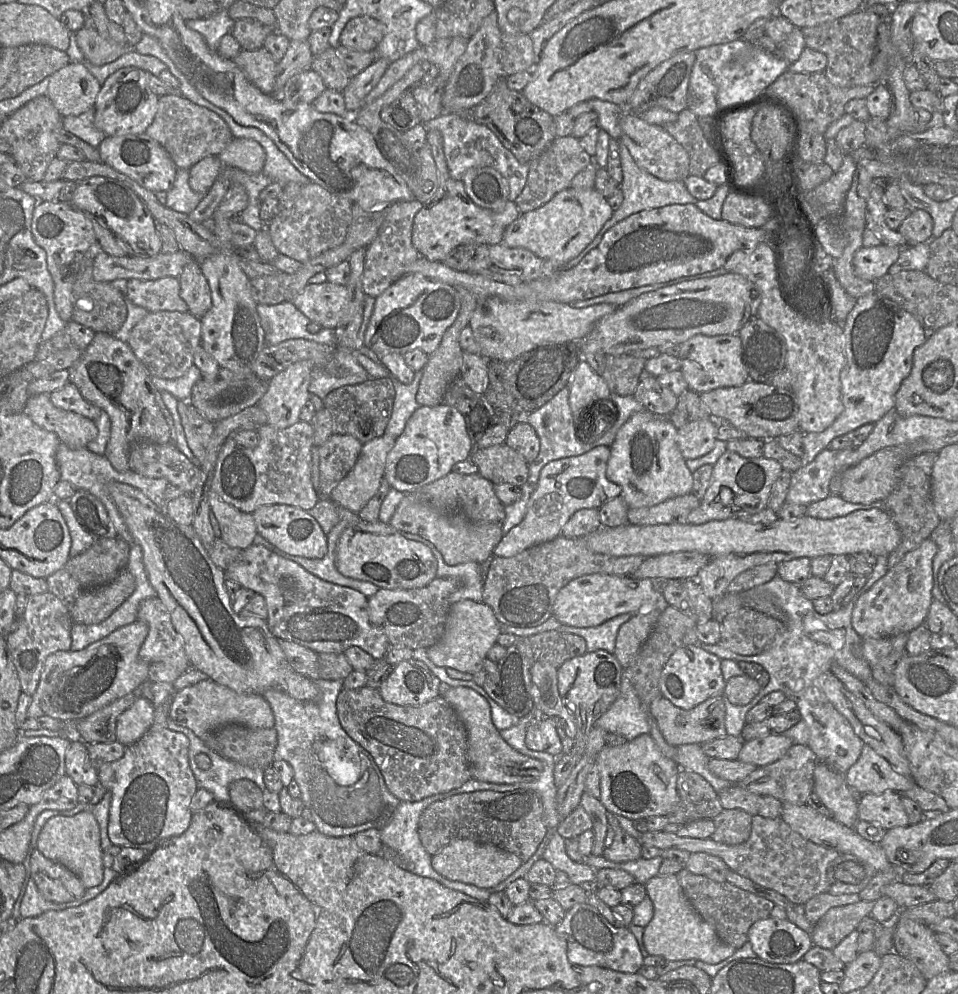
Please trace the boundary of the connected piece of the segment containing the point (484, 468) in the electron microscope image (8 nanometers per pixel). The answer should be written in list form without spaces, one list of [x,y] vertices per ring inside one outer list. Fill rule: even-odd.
[[[505,443],[489,448],[474,448],[469,459],[477,467],[478,473],[494,485],[510,483],[523,486],[528,481],[529,463]]]

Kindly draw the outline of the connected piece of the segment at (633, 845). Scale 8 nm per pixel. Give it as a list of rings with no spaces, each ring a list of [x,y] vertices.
[[[608,812],[608,831],[603,856],[613,862],[628,862],[642,857],[642,846],[620,826],[617,815]]]

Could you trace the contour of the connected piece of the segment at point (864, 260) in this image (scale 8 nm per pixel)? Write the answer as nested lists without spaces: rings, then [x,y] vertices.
[[[887,244],[862,246],[854,255],[853,269],[855,274],[869,281],[876,281],[888,273],[889,268],[897,261],[902,248]]]

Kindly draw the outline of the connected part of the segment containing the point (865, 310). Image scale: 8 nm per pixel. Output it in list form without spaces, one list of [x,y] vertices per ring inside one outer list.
[[[876,291],[857,299],[842,326],[845,334],[845,364],[840,381],[844,409],[824,431],[804,433],[803,466],[828,448],[834,438],[866,423],[875,423],[895,408],[896,393],[912,369],[914,350],[927,340],[925,328],[911,313]]]

